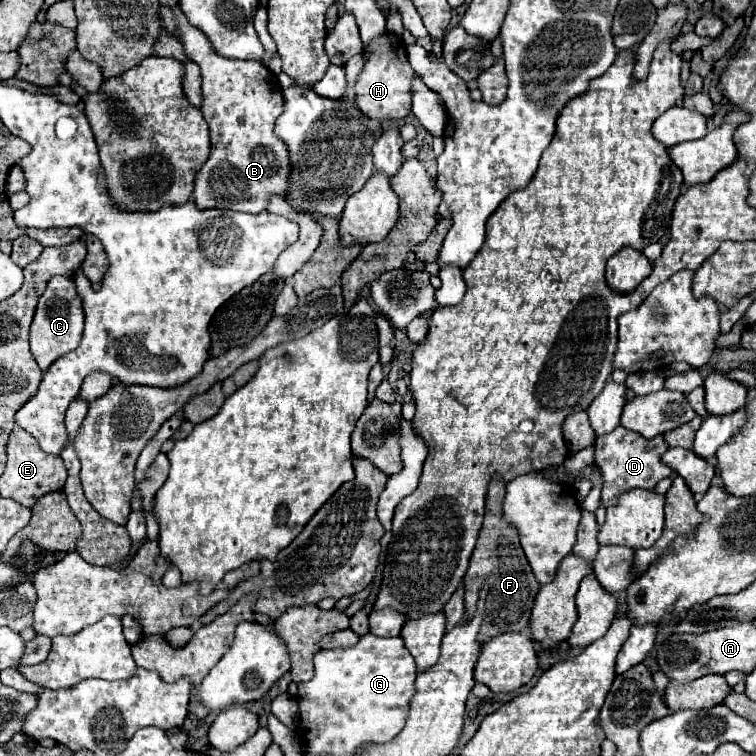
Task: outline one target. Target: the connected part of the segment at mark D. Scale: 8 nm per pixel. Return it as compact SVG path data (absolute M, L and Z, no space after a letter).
M617 426L613 432L603 434L601 438L597 436L595 440L595 466L601 472L603 478L603 488L601 488L601 498L603 506L611 506L617 502L619 494L625 494L627 490L633 488L643 488L643 490L653 490L659 480L671 478L673 470L661 462L661 456L667 452L667 442L663 436L655 436L651 440Z

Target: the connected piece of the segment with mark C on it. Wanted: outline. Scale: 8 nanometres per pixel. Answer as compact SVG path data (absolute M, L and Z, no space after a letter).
M53 276L39 298L37 312L31 324L31 352L41 370L47 370L59 356L75 350L83 334L83 306L71 276Z

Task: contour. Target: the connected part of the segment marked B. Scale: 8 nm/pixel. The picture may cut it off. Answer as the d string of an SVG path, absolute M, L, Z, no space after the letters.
M179 6L171 8L187 58L201 68L203 78L203 118L211 132L211 156L197 172L193 202L201 210L231 208L259 214L267 210L271 194L283 196L289 184L289 152L275 136L275 120L283 112L283 92L279 80L267 66L255 60L233 60L215 54L209 38L193 28Z

